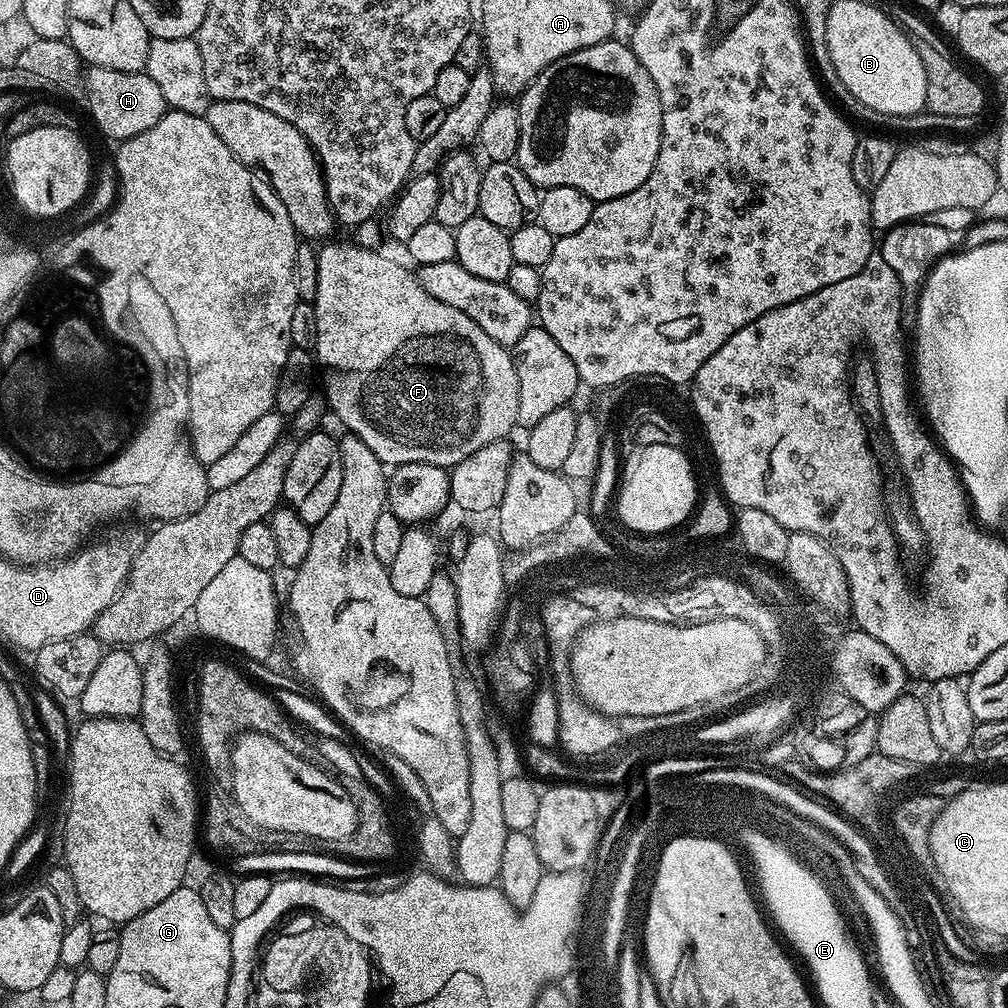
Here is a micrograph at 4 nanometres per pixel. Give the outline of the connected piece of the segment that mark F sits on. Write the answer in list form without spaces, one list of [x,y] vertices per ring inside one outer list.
[[[324,242],[319,245],[316,252],[316,265],[318,266],[318,290],[316,291],[316,317],[318,318],[318,334],[316,335],[316,346],[314,349],[315,363],[322,369],[324,367],[324,393],[323,399],[326,401],[327,407],[345,424],[347,431],[353,436],[357,436],[362,442],[366,442],[366,446],[370,446],[370,450],[374,450],[374,454],[378,454],[378,458],[386,466],[395,466],[397,464],[409,464],[410,462],[426,462],[433,464],[439,468],[451,469],[453,464],[462,462],[462,458],[466,458],[470,454],[474,454],[474,450],[482,450],[482,446],[486,446],[495,440],[505,439],[511,428],[517,427],[516,419],[518,418],[518,374],[516,367],[512,361],[512,353],[509,349],[504,348],[498,342],[494,342],[494,338],[490,338],[490,334],[486,334],[486,330],[482,330],[482,326],[478,326],[478,322],[474,322],[470,318],[466,318],[466,314],[462,314],[462,310],[454,310],[454,306],[446,306],[446,302],[438,302],[438,298],[433,298],[430,294],[426,294],[426,290],[422,290],[419,275],[407,263],[399,264],[396,260],[391,260],[388,256],[383,256],[383,251],[374,248],[362,248],[355,242],[349,244],[328,244],[332,242]]]

